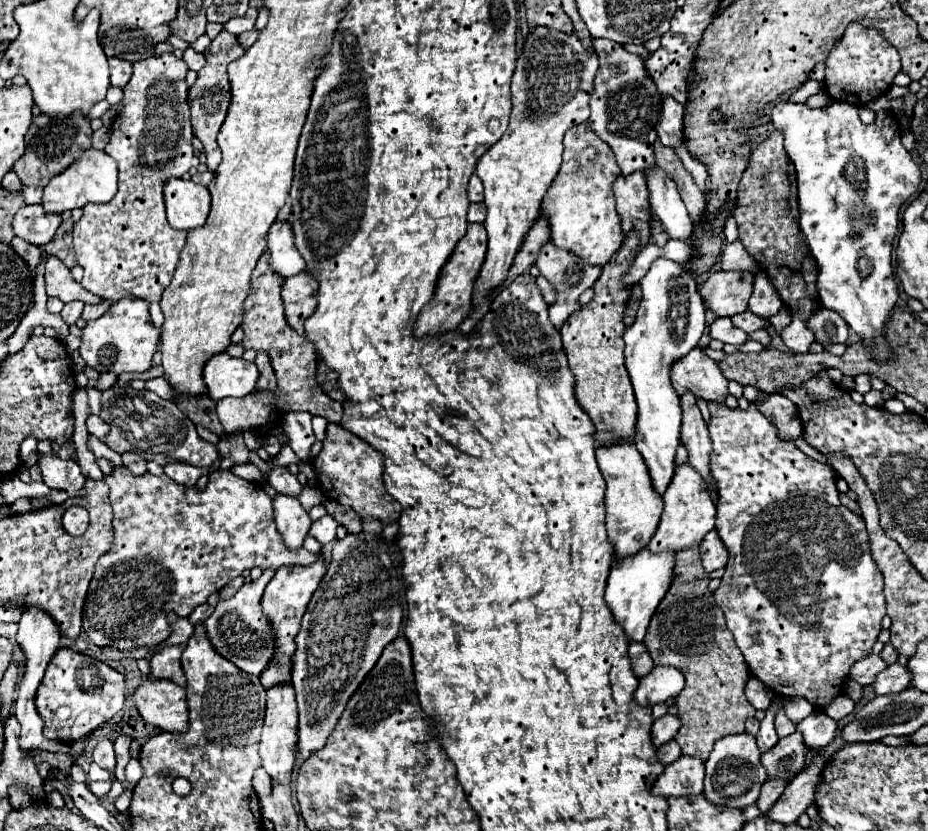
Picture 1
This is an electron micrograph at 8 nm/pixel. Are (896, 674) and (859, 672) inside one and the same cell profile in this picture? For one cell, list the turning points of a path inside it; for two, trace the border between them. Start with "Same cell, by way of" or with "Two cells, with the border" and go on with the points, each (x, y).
Two cells, with the border (871, 686), (873, 684), (873, 681), (875, 681), (875, 677), (881, 671), (886, 670), (888, 666)

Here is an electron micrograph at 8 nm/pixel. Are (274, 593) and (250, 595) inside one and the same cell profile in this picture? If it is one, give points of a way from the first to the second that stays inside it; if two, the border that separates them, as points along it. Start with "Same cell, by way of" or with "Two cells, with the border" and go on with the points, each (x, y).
Two cells, with the border (261, 674), (272, 659), (275, 642), (271, 624), (267, 618), (264, 618), (261, 601), (265, 587), (275, 576), (276, 570)

